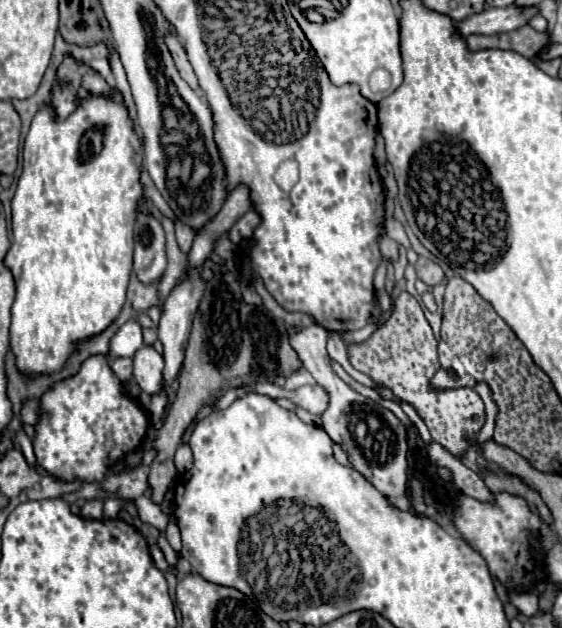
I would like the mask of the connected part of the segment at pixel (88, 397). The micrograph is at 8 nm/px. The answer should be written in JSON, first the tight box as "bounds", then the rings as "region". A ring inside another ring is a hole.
{"bounds":[33,357,149,481],"region":[[[105,357],[87,359],[73,379],[45,393],[41,409],[43,417],[33,439],[37,463],[63,481],[105,479],[111,465],[143,443],[149,427],[147,413],[125,395]]]}

